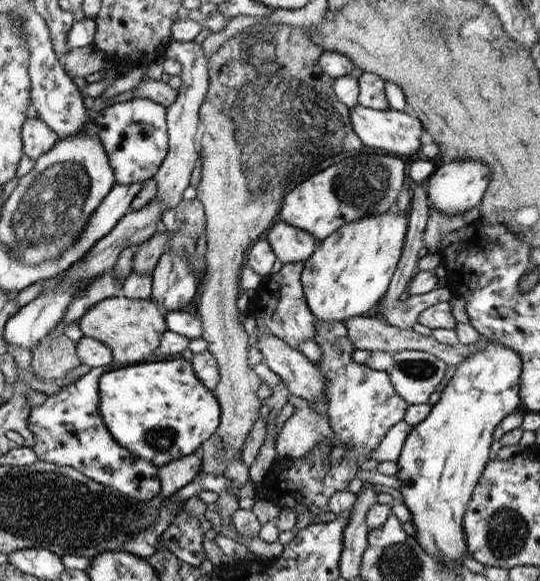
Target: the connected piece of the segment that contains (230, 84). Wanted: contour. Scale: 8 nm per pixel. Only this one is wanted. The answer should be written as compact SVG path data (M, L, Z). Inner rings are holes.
M263 19L260 23L247 26L231 37L232 38L224 42L220 48L216 50L216 53L212 54L209 58L208 66L206 66L206 71L208 71L208 88L206 88L206 94L204 94L204 98L202 98L202 104L200 104L200 110L198 110L197 114L199 122L198 129L202 131L202 134L199 140L200 151L198 151L201 166L200 180L198 186L195 188L197 193L195 198L202 203L202 208L204 209L205 240L207 246L205 250L205 260L207 264L206 270L203 273L202 282L200 282L202 292L200 292L200 296L198 296L200 299L198 300L196 310L198 311L198 318L200 318L199 320L201 322L201 338L206 340L207 349L214 355L216 366L218 367L219 381L215 390L211 391L211 394L216 398L219 405L220 423L209 439L201 444L199 454L201 461L200 471L214 476L223 476L225 474L224 471L226 471L226 468L229 466L228 460L232 463L233 461L241 459L240 454L244 447L244 440L248 437L253 423L259 416L259 408L261 407L261 402L255 394L260 381L258 376L246 363L246 356L248 356L248 334L246 334L244 327L242 327L241 313L236 308L236 299L242 291L238 285L238 278L241 270L240 264L244 262L244 256L251 243L261 238L267 228L270 228L277 219L278 210L281 208L284 194L292 190L300 180L314 176L316 172L328 168L328 166L334 164L334 162L340 162L340 160L344 158L344 154L348 154L350 150L352 150L352 156L354 156L364 145L358 136L356 136L356 133L352 131L350 111L348 111L349 108L340 103L340 101L336 99L334 92L332 92L333 78L324 74L318 65L317 61L324 51L311 42L304 28L286 24L276 25L274 22L271 22L271 20Z

